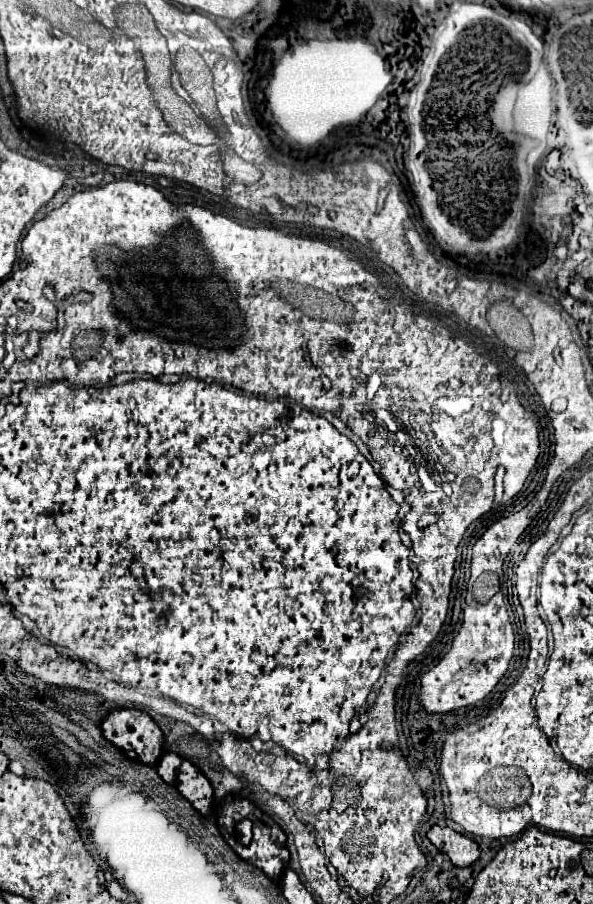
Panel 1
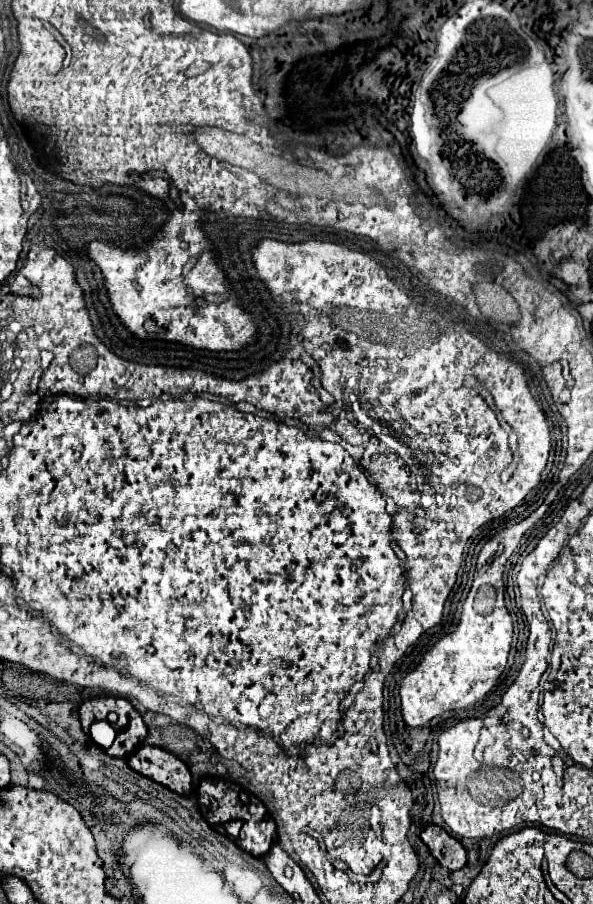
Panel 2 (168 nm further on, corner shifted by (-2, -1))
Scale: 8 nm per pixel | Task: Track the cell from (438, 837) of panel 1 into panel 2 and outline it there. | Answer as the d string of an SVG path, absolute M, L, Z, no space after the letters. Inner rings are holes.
M428 825L420 837L442 867L462 869L468 863L468 851L464 849L464 845L442 827Z

